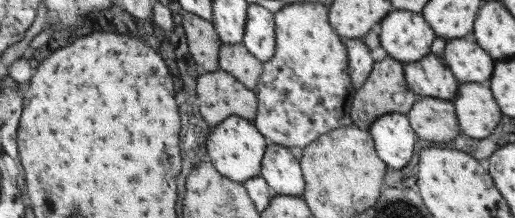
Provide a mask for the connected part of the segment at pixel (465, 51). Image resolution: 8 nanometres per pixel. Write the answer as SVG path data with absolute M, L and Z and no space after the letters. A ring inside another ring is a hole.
M452 39L446 43L444 61L460 83L482 83L492 77L494 59L468 39Z

